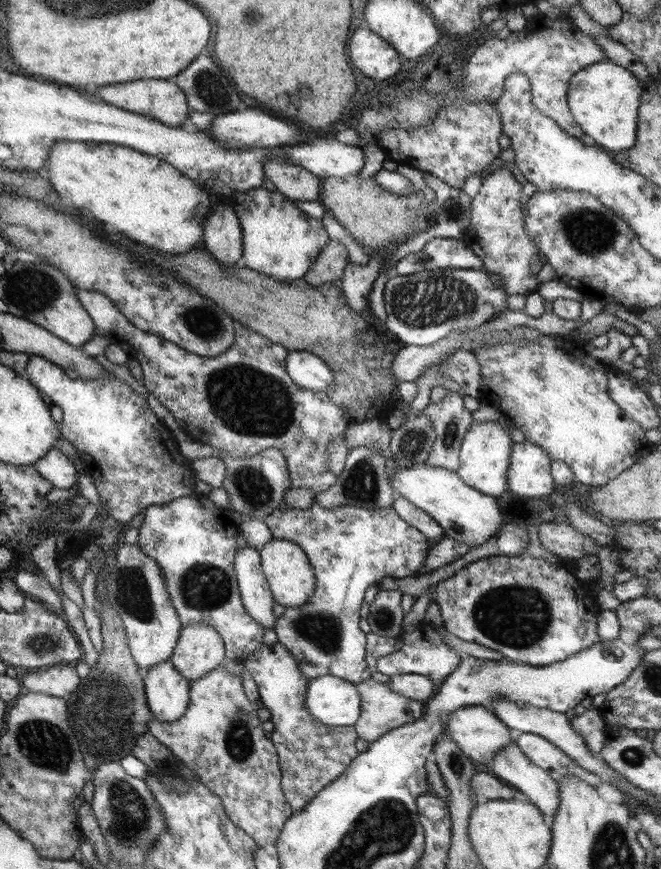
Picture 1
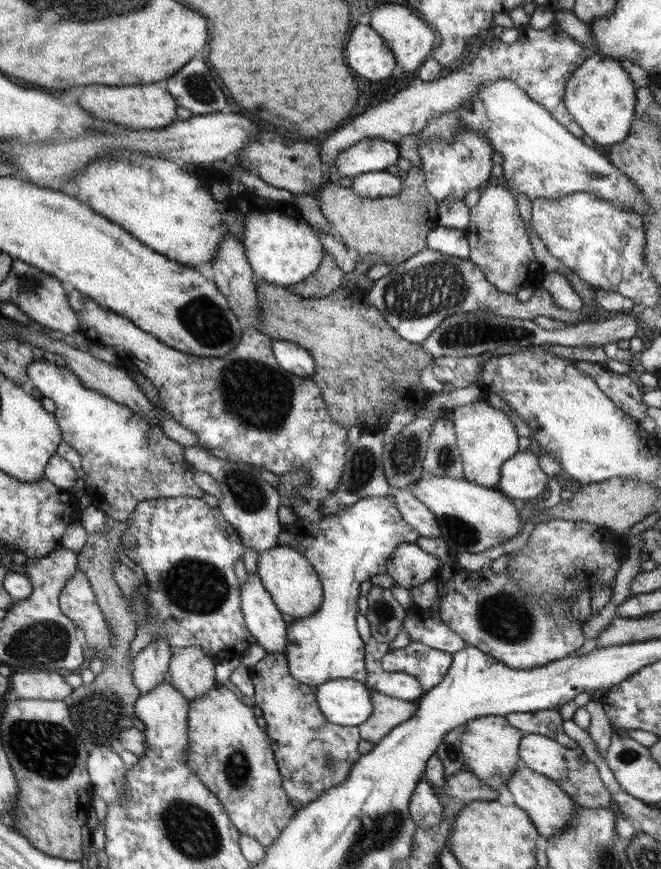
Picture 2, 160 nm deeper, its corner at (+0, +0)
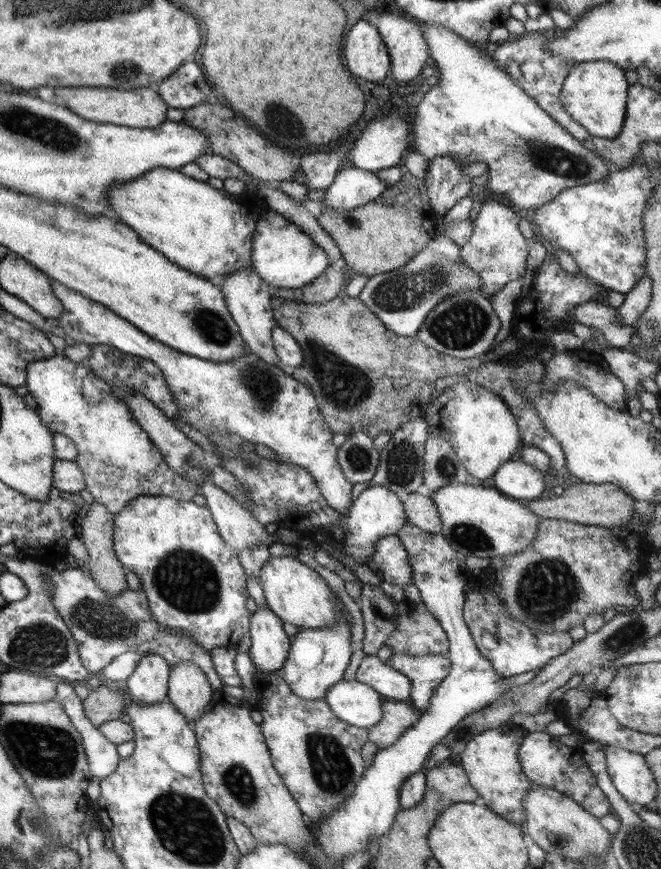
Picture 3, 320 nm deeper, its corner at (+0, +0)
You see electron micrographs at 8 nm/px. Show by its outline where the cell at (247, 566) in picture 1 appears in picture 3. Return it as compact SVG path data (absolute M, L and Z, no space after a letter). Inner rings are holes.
M258 606L257 611L249 618L251 647L247 653L257 674L269 674L284 666L291 636L286 634L283 624L267 606Z

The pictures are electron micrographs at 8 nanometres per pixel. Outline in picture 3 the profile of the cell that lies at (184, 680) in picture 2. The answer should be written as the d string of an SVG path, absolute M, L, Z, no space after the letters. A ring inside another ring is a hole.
M183 662L171 669L167 698L193 728L196 719L206 711L212 700L211 684L193 662Z

